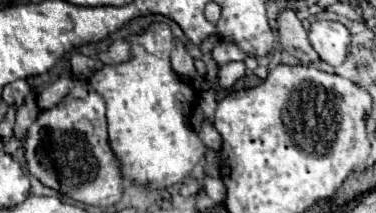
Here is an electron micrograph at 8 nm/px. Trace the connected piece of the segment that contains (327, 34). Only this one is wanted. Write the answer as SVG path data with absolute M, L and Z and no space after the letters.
M313 22L309 28L309 40L319 52L321 60L331 66L343 64L351 54L351 32L341 22Z

